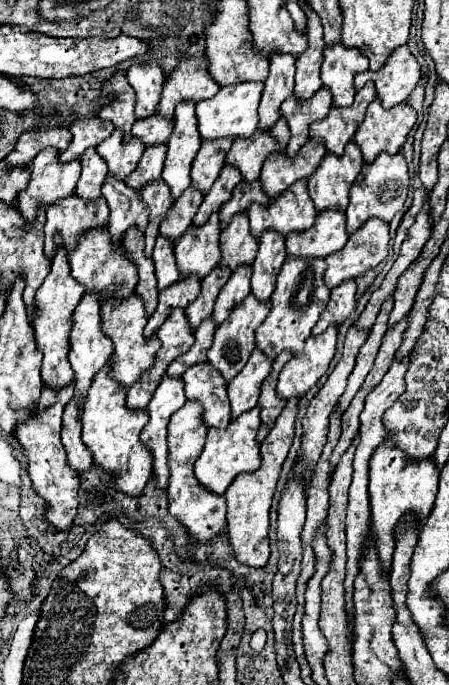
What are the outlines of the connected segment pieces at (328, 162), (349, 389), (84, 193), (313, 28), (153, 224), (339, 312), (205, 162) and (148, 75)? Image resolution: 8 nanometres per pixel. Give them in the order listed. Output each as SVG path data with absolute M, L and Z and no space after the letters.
M354 141L346 145L344 157L328 153L320 167L308 177L308 191L316 211L346 211L350 187L360 175L364 159Z
M390 297L388 301L382 303L382 309L380 309L380 313L378 313L378 317L376 317L376 323L374 323L374 327L370 329L370 335L368 335L366 343L360 347L360 353L358 353L358 357L356 357L354 371L352 371L352 375L348 377L346 391L344 391L344 395L340 397L338 407L336 407L340 413L344 413L344 411L348 409L352 397L356 395L356 391L360 389L360 385L364 383L368 371L370 371L372 365L374 365L374 359L376 359L376 353L378 353L378 347L380 347L382 337L384 337L384 333L386 333L386 329L388 329L386 323L388 323L388 313L392 311L392 301L394 301L394 299Z
M96 149L84 151L80 157L82 163L82 175L76 187L76 195L84 201L94 201L100 197L100 189L104 185L104 179L108 177L108 169L104 159L96 153Z
M304 7L306 17L308 17L308 49L296 57L296 85L294 85L294 97L300 101L310 99L320 87L320 63L322 63L322 51L324 51L324 41L322 41L322 23L318 15Z
M160 179L158 183L152 183L148 187L144 187L142 191L142 199L150 211L150 223L144 231L144 239L146 239L146 249L144 249L144 255L146 257L152 257L152 249L154 249L154 241L158 237L158 227L162 223L162 219L166 217L168 209L172 207L172 197L170 197L170 191L168 187L164 185L164 181Z
M342 283L340 287L332 289L330 303L320 315L320 321L314 325L312 335L324 333L326 327L330 325L340 325L344 323L356 309L356 283Z
M216 139L216 141L202 141L202 147L192 163L192 187L200 193L208 193L214 181L224 167L226 153L230 151L232 139Z
M150 61L148 65L132 65L126 77L136 91L136 117L146 119L154 115L166 81L164 71L158 67L156 61Z

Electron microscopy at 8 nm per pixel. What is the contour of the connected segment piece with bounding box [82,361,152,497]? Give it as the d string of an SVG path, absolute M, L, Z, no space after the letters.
M110 361L100 371L100 375L94 377L94 383L92 383L90 391L88 391L88 399L86 399L84 409L82 409L82 425L84 425L82 427L82 441L88 447L88 451L92 453L92 461L114 477L116 491L122 491L122 493L126 493L130 497L140 497L140 493L144 491L144 485L152 477L152 455L140 443L140 437L138 437L142 427L148 423L148 411L130 411L126 407L126 391L124 391L124 387L120 387L120 383L106 377L108 369L110 369Z

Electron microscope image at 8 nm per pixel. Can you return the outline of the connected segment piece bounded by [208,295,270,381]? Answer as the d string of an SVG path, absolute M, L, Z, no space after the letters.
M248 295L240 307L236 307L230 317L226 319L226 323L222 323L218 329L216 329L216 335L214 335L214 345L212 349L208 351L208 363L218 369L222 373L222 377L226 381L230 381L238 371L242 371L242 367L246 365L250 353L254 351L256 343L254 343L254 333L256 329L260 327L260 323L264 321L264 317L270 313L270 303L258 303L252 295Z

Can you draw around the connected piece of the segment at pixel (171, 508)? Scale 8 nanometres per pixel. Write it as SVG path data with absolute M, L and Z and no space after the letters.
M186 401L184 407L180 407L168 423L168 467L170 467L168 513L176 517L182 527L186 527L186 533L192 543L208 545L210 541L214 541L218 535L224 533L226 505L224 505L224 497L204 491L204 487L196 483L192 471L196 459L200 457L200 451L204 449L204 439L206 439L206 427L202 423L200 413L202 413L200 403Z

